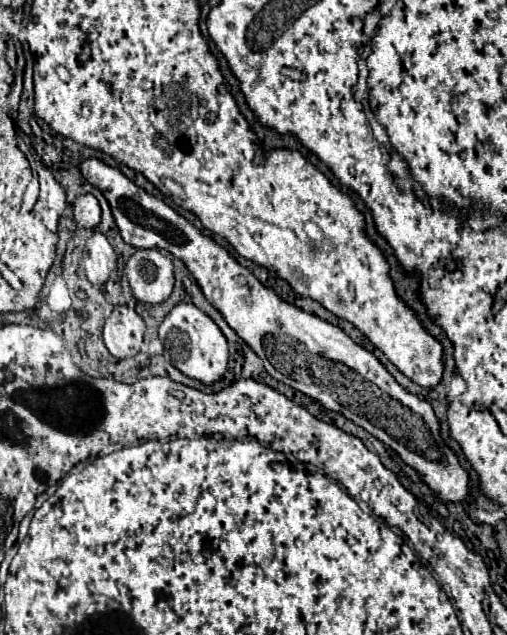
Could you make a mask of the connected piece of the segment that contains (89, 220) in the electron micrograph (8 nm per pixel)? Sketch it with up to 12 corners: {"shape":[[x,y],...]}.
{"shape":[[92,194],[74,202],[78,228],[96,228],[101,208]]}

